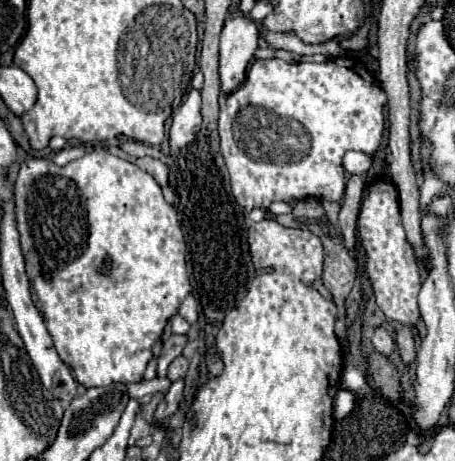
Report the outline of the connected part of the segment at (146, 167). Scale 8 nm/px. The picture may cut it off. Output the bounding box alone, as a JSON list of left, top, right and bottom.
[135,157,169,195]

